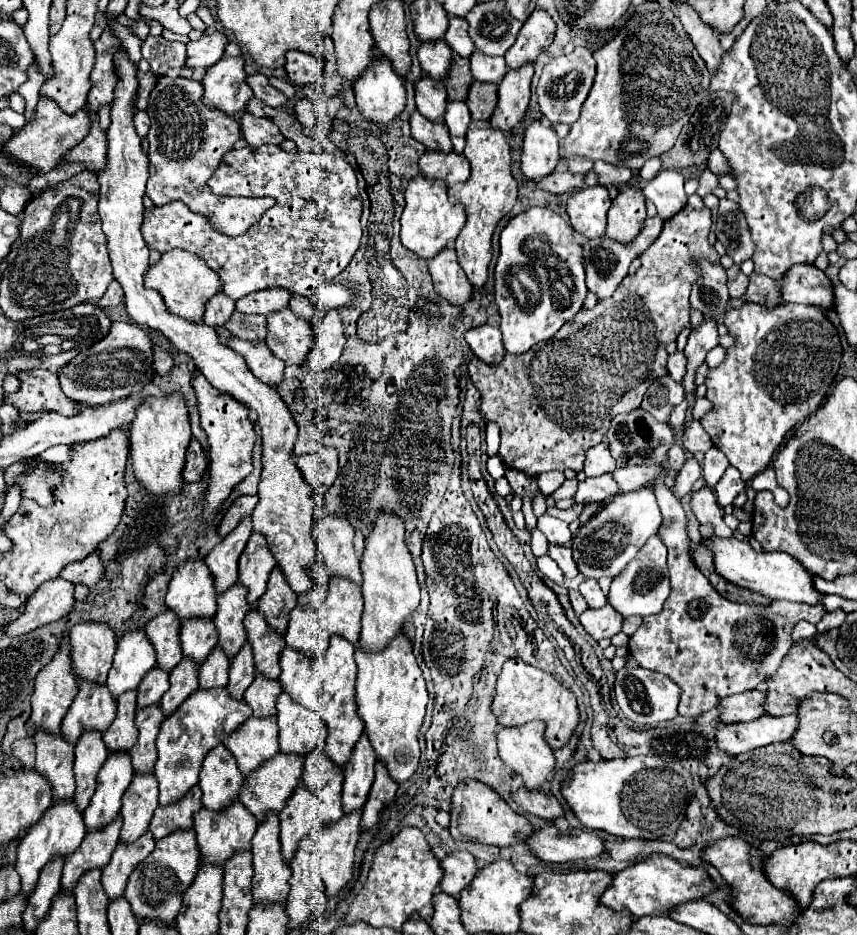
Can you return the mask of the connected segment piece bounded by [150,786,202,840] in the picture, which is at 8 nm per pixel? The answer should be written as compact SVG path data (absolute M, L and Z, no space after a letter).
M194 786L190 794L186 794L186 798L182 798L180 802L172 806L158 806L150 822L150 832L154 840L160 840L176 830L192 830L194 814L198 808L202 808L200 798L202 798L202 792L198 786Z

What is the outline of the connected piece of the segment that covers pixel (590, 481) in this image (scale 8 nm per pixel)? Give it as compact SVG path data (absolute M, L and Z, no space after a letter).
M602 474L596 478L586 478L584 482L578 484L578 492L576 492L576 502L582 504L592 504L592 502L604 502L612 496L616 496L618 484L614 482L612 474Z

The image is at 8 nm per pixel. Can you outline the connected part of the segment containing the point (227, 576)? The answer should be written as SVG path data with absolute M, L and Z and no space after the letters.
M246 516L234 532L230 532L220 544L214 546L214 550L204 558L204 564L210 568L214 578L214 590L216 594L226 592L226 588L234 586L238 580L238 558L250 538L252 532L252 520Z

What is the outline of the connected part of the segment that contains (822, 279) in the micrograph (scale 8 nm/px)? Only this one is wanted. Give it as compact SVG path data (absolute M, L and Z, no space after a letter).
M808 264L794 266L784 274L782 280L778 280L778 286L782 288L784 302L806 304L820 310L834 308L832 282L826 276L826 272L818 270L816 266L808 266Z

